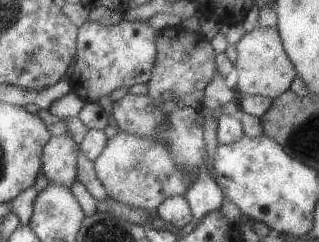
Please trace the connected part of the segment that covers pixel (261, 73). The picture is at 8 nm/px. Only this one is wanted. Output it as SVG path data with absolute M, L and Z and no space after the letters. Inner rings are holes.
M259 27L246 33L241 41L236 43L238 53L236 69L238 73L238 88L241 93L250 96L265 96L274 100L291 87L297 72L289 59L278 29Z

